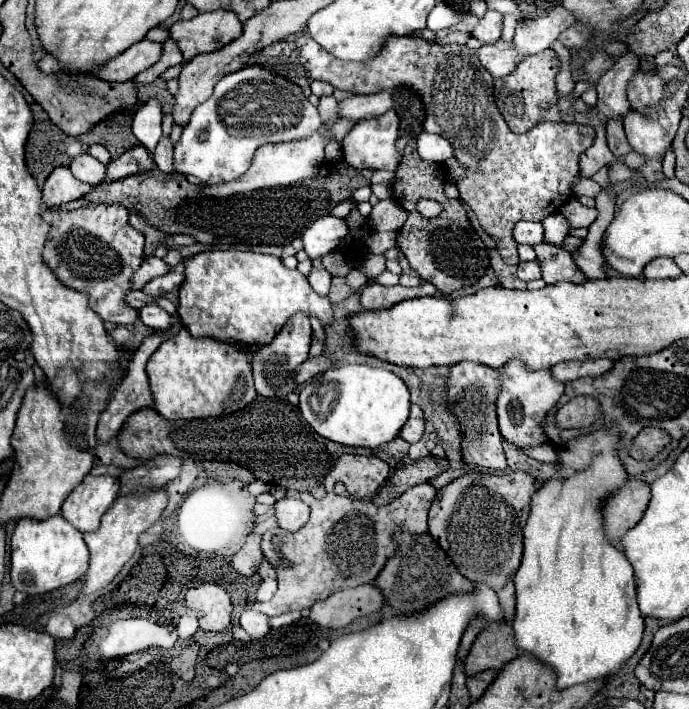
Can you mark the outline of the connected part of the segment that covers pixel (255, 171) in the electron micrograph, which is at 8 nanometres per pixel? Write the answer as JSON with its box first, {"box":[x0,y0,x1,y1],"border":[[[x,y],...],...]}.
{"box":[204,131,334,197],"border":[[[314,131],[314,135],[308,139],[298,139],[298,141],[288,141],[288,143],[272,143],[272,145],[258,147],[250,169],[240,179],[236,179],[232,183],[220,183],[214,187],[204,187],[204,195],[208,195],[208,197],[224,195],[226,197],[226,195],[234,195],[234,193],[248,193],[248,191],[262,189],[262,187],[284,187],[284,185],[292,185],[300,179],[314,179],[318,175],[320,165],[324,163],[324,147],[332,139],[334,137],[330,131],[326,135],[322,135],[320,131]]]}

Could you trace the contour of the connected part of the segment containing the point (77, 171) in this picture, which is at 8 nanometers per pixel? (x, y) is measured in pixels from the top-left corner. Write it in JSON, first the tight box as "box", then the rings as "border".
{"box":[70,155,106,185],"border":[[[80,155],[80,157],[74,157],[74,161],[70,163],[70,171],[76,179],[88,185],[98,185],[104,179],[106,165],[102,165],[98,159],[90,155]]]}

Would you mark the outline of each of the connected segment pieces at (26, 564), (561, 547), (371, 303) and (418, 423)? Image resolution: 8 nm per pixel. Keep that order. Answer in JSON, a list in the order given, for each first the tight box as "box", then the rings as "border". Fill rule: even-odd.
[{"box":[10,515,88,595],"border":[[[54,515],[44,521],[20,519],[12,533],[12,567],[10,577],[18,591],[38,595],[64,587],[80,579],[88,569],[88,547],[82,533],[74,529],[62,515]]]},{"box":[512,429,644,689],"border":[[[602,429],[596,431],[596,435],[586,435],[586,437],[578,437],[572,439],[570,445],[564,451],[558,451],[558,463],[560,463],[560,473],[556,477],[550,479],[548,485],[540,487],[536,491],[536,495],[532,497],[532,511],[528,517],[528,523],[524,527],[524,559],[522,565],[514,577],[516,583],[516,615],[512,621],[514,627],[514,645],[518,647],[518,651],[522,655],[534,655],[540,663],[550,665],[556,673],[556,689],[566,689],[572,685],[580,685],[580,683],[588,683],[588,681],[596,681],[596,679],[608,679],[612,675],[616,675],[620,671],[620,667],[626,663],[626,659],[630,659],[636,649],[640,647],[642,641],[642,631],[644,631],[644,619],[638,611],[638,603],[636,603],[636,587],[634,587],[634,575],[632,575],[632,565],[628,563],[628,559],[608,543],[604,531],[602,531],[602,515],[600,515],[600,503],[604,501],[606,495],[610,495],[614,489],[618,489],[624,481],[626,481],[626,471],[622,467],[620,457],[616,455],[616,435],[612,435],[612,429]]]},{"box":[360,281,436,311],"border":[[[426,281],[420,283],[418,287],[402,287],[402,285],[382,287],[378,283],[368,283],[362,289],[360,303],[368,311],[378,311],[378,309],[388,309],[400,301],[406,301],[406,299],[432,297],[432,295],[436,295],[436,287],[432,287],[432,283],[426,283]]]},{"box":[400,405,424,443],"border":[[[410,405],[410,417],[402,427],[400,437],[408,443],[416,443],[420,441],[422,433],[424,433],[424,411],[418,405]]]}]

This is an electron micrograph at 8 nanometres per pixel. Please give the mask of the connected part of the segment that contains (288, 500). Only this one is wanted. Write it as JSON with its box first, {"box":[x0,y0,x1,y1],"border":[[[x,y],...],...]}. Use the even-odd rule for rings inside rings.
{"box":[274,497,310,531],"border":[[[284,497],[284,499],[276,501],[274,509],[276,509],[278,525],[286,531],[300,529],[310,517],[310,507],[304,501],[300,501],[298,497]]]}

